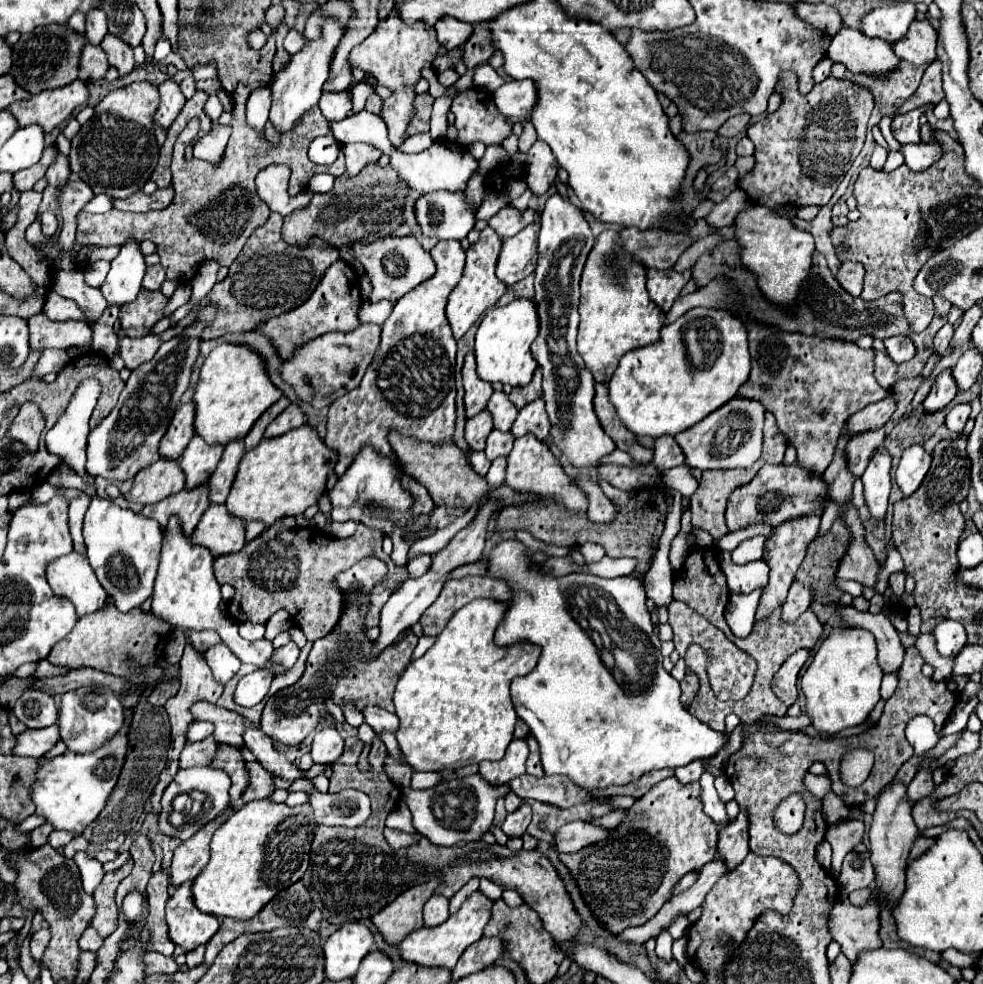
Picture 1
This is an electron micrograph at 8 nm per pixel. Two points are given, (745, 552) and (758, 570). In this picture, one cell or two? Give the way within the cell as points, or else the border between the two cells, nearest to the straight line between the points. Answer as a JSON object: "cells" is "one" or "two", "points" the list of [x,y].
{"cells":"two","points":[[730,553],[730,559],[733,561],[733,564],[738,565],[743,565],[752,562],[753,560],[762,559]]}

